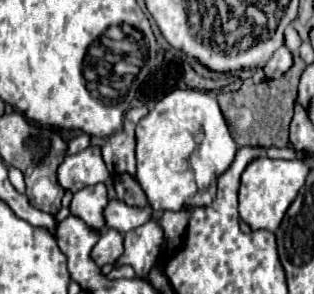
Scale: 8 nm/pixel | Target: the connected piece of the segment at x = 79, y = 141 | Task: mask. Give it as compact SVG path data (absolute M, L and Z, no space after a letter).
M82 133L82 135L74 137L74 139L72 139L70 143L68 143L68 149L66 149L66 155L76 155L76 153L84 151L84 149L86 149L88 145L90 145L90 135Z

